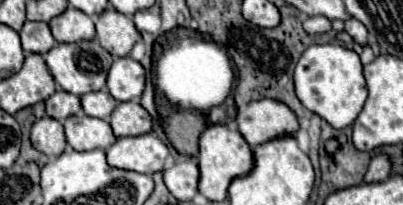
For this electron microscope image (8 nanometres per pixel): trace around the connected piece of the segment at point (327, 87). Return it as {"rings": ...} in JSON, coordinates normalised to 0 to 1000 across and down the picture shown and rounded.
{"rings":[[[777,215],[732,322],[732,449],[757,527],[811,585],[826,624],[871,615],[911,488],[901,312],[886,254],[846,215]]]}

